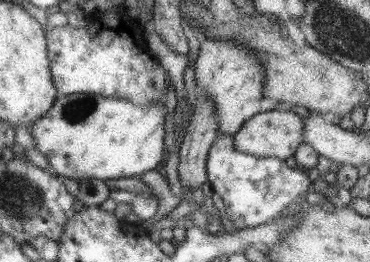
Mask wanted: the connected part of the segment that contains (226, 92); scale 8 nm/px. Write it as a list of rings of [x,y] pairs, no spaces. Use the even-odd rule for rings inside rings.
[[[200,38],[194,70],[197,87],[207,90],[207,100],[215,106],[220,135],[235,135],[250,117],[261,111],[265,70],[261,66],[261,59],[245,44],[235,44],[225,38]]]

